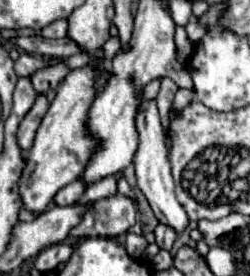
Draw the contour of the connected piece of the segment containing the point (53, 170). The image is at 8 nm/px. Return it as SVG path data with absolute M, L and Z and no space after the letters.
M89 65L69 71L69 75L63 79L55 95L55 101L45 113L37 129L35 141L31 149L25 153L25 169L19 179L19 197L27 211L31 213L45 211L59 189L73 183L73 179L79 179L79 175L83 173L89 161L91 151L97 147L97 143L87 135L87 129L85 129L87 111L95 99L97 77L109 77L109 73L107 71L97 73Z

